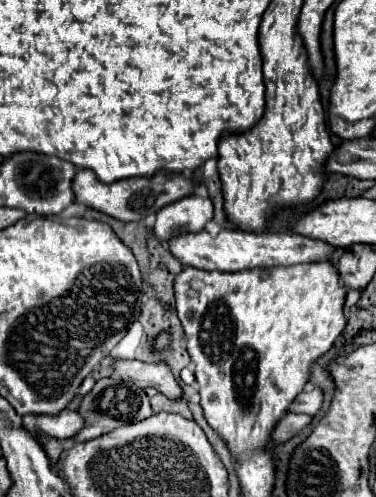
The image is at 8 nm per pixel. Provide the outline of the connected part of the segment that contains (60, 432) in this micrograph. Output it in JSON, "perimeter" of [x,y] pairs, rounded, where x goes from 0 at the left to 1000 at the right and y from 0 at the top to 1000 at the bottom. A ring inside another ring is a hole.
{"perimeter":[[[173,823],[173,831],[157,831],[157,839],[93,839],[93,859],[104,867],[120,867],[136,879],[152,879],[162,887],[199,879],[221,863],[221,839],[205,827]]]}

